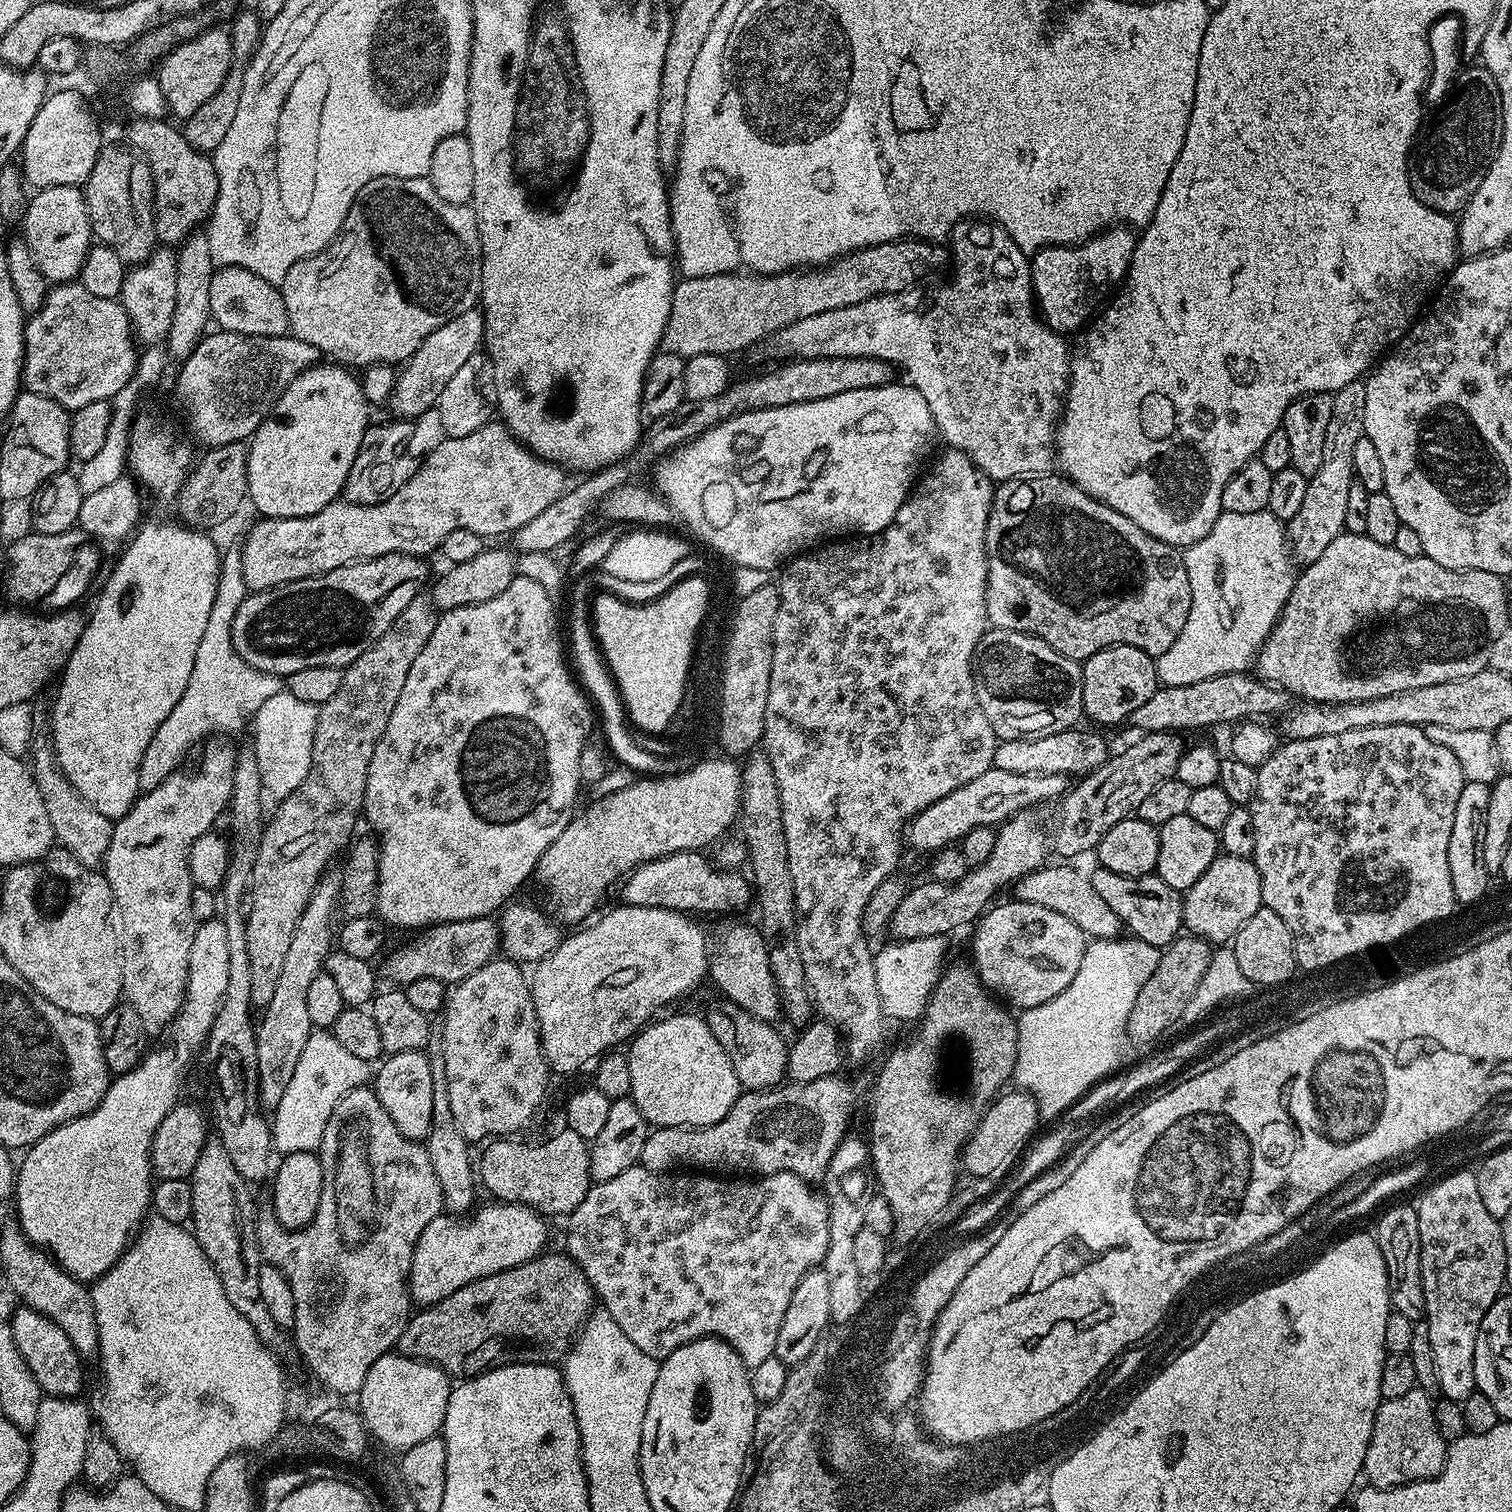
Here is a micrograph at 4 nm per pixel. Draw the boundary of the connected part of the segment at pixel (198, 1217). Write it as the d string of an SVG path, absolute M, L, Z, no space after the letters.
M212 1138L202 1150L198 1166L194 1166L190 1183L194 1194L190 1228L198 1246L202 1246L206 1258L214 1266L222 1282L222 1290L226 1290L226 1298L230 1298L230 1306L234 1306L234 1310L254 1326L254 1334L267 1348L279 1350L284 1344L284 1336L286 1340L285 1329L278 1327L274 1318L266 1314L262 1294L258 1294L258 1270L262 1257L256 1241L258 1207L252 1201L249 1181L234 1170L234 1162L230 1162L230 1154L226 1154L219 1139Z

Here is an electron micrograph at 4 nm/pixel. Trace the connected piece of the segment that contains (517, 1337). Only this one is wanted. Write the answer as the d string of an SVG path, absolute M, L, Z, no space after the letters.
M545 1251L535 1260L470 1282L450 1298L421 1307L417 1316L409 1315L395 1351L437 1364L452 1378L479 1376L503 1364L559 1365L594 1311L591 1282L571 1256L560 1252Z

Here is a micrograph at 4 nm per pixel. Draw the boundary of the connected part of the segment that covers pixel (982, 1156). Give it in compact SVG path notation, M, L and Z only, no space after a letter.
M1005 1091L988 1105L988 1117L979 1121L976 1131L962 1149L963 1171L968 1171L972 1176L996 1176L1008 1167L1011 1169L1023 1157L1026 1144L1037 1135L1036 1127L1042 1124L1042 1117L1036 1099L1031 1092L1011 1091Z

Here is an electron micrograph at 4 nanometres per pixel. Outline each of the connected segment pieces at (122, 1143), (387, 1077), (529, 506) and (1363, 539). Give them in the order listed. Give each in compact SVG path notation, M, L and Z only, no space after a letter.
M223 919L199 921L194 946L190 946L188 989L184 992L184 1004L170 1025L172 1041L168 1048L153 1047L138 1067L116 1076L109 1083L102 1102L94 1111L58 1126L23 1153L24 1161L21 1159L18 1164L14 1193L14 1212L16 1208L20 1231L30 1243L43 1248L75 1280L95 1282L107 1274L145 1223L152 1207L154 1173L151 1150L154 1134L158 1126L162 1126L162 1118L166 1118L181 1099L180 1086L196 1051L207 1045L229 978L230 950Z
M423 1051L394 1052L379 1067L374 1072L374 1099L384 1107L386 1114L390 1114L390 1122L398 1126L403 1136L411 1140L427 1141L434 1098L434 1078L427 1055Z
M489 422L474 430L474 434L466 434L462 438L449 436L441 441L425 460L417 463L416 473L382 502L352 504L349 500L337 498L333 504L318 510L318 514L302 518L257 519L257 524L249 530L244 540L244 549L238 560L249 590L277 588L286 582L314 578L347 564L355 564L358 560L373 560L386 554L428 558L432 551L435 553L439 549L446 534L457 529L472 530L483 538L500 536L503 532L504 535L511 534L518 526L530 522L530 518L538 518L538 514L542 514L550 502L563 496L566 491L565 469L536 456L503 423Z
M1341 532L1317 560L1307 565L1297 575L1296 585L1282 610L1282 614L1272 627L1272 633L1260 648L1254 661L1255 675L1268 684L1283 688L1285 692L1304 702L1313 704L1341 704L1354 700L1369 700L1370 698L1386 698L1386 694L1402 694L1410 690L1419 690L1422 686L1438 686L1438 682L1454 682L1454 678L1470 678L1470 674L1478 674L1488 667L1490 649L1495 640L1510 626L1508 620L1508 592L1504 589L1505 577L1498 574L1486 574L1486 570L1450 570L1446 566L1438 566L1430 557L1422 555L1409 558L1391 544L1374 542L1374 538L1353 532Z

